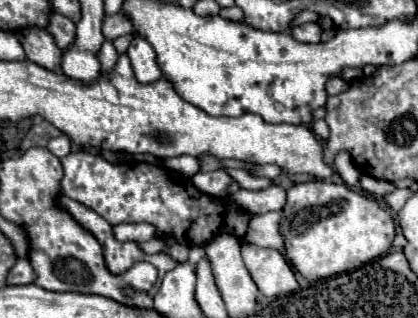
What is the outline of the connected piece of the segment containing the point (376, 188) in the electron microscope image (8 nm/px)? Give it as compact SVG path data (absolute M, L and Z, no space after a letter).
M360 175L360 187L376 197L384 197L386 193L394 191L394 185L390 181L382 181L382 179L376 179L376 177L370 177L370 175Z

